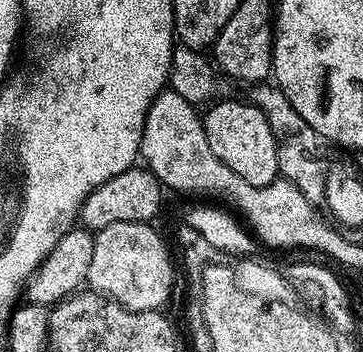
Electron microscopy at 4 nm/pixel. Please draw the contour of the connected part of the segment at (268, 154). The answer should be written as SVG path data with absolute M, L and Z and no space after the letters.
M244 99L219 101L217 100L211 106L213 109L208 114L205 112L202 117L206 139L210 139L210 151L214 151L214 155L218 155L218 159L222 159L222 163L226 163L230 171L234 171L234 175L242 175L246 183L254 187L266 187L280 177L278 147L270 131L270 123L266 121L266 115L262 115L257 105Z

